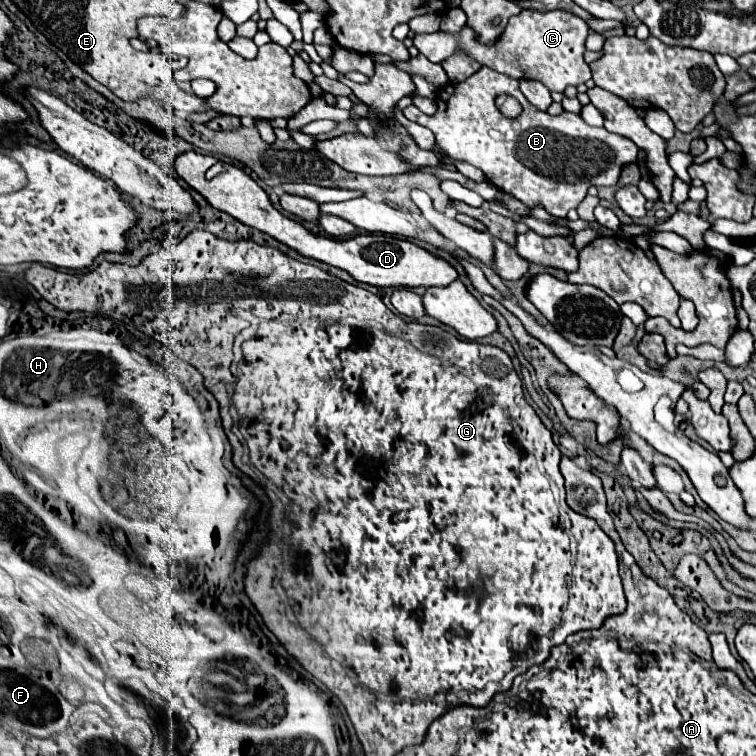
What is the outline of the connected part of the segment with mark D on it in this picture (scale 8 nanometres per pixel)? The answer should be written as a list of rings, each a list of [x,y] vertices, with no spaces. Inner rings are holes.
[[[183,152],[175,158],[177,174],[191,188],[195,188],[201,196],[205,196],[213,208],[223,210],[223,212],[231,214],[233,218],[237,218],[239,222],[277,238],[279,242],[287,244],[289,248],[301,252],[307,258],[315,258],[315,260],[327,262],[331,266],[337,266],[337,268],[349,272],[357,282],[379,286],[379,288],[385,288],[385,286],[407,286],[407,288],[425,286],[425,288],[429,288],[429,286],[447,286],[459,278],[457,270],[447,260],[427,252],[425,248],[421,248],[405,238],[397,238],[391,234],[363,234],[363,236],[359,234],[351,240],[315,236],[307,228],[303,228],[299,222],[277,212],[273,208],[271,200],[267,198],[265,190],[237,166],[223,164],[225,170],[221,174],[217,174],[215,178],[207,180],[205,172],[213,164],[215,164],[213,156],[205,156],[205,154],[197,154],[197,152]]]

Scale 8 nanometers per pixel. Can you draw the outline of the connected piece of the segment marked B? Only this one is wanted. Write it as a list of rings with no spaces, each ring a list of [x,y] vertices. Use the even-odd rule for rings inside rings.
[[[481,68],[465,82],[447,84],[437,92],[435,104],[437,112],[433,116],[423,114],[413,104],[407,106],[403,114],[429,128],[435,134],[437,146],[449,158],[477,166],[501,192],[511,194],[527,206],[541,202],[553,216],[563,218],[571,208],[577,208],[589,186],[615,186],[621,168],[637,160],[637,146],[625,136],[587,126],[583,118],[573,112],[551,116],[537,110],[521,94],[517,80],[491,68]],[[499,94],[509,94],[519,100],[523,106],[519,118],[505,118],[497,110],[495,98]],[[575,152],[581,152],[579,172],[575,172]]]

